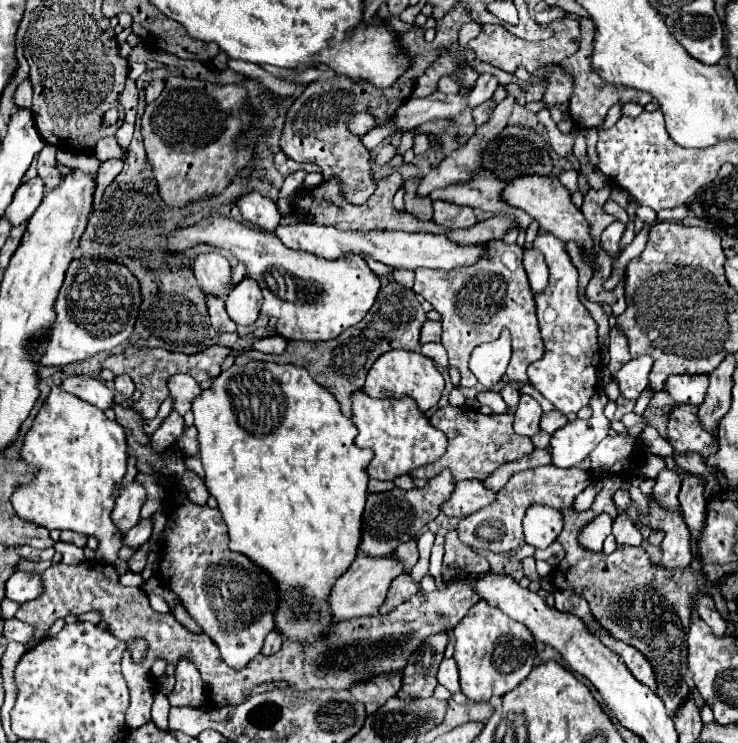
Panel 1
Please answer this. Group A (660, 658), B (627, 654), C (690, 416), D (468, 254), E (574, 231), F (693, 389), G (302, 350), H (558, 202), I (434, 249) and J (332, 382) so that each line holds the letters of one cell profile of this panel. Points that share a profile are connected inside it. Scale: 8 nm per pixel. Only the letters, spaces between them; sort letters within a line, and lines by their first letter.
A
B
C
D I
E H
F
G J

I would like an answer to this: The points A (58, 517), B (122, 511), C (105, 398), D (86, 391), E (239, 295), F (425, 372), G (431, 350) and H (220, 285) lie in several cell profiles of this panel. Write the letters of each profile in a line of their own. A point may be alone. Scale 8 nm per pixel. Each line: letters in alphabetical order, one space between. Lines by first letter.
A
B
C D
E
F
G
H

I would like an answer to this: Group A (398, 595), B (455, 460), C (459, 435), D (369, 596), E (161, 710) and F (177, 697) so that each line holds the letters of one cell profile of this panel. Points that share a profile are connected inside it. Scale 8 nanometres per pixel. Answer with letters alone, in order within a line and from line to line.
A
B C
D
E
F

